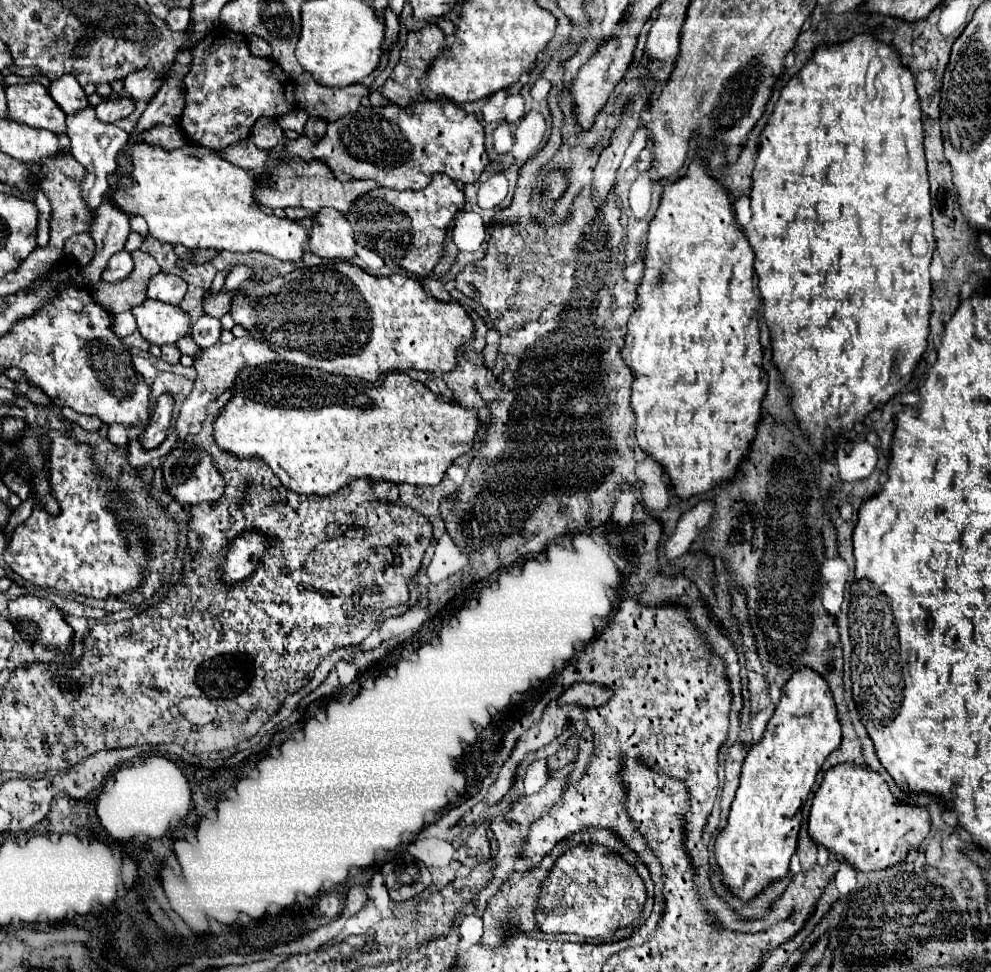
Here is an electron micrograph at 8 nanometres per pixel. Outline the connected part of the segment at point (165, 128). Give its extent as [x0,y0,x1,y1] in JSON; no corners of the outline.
[142,125,186,149]

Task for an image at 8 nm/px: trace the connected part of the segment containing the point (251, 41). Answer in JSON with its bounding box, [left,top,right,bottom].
[248,35,272,59]

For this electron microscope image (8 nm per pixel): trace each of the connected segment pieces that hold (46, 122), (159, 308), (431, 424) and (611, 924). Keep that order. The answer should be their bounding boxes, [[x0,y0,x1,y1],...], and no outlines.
[[6,83,66,133],[132,299,190,347],[214,363,480,495],[536,843,644,939]]

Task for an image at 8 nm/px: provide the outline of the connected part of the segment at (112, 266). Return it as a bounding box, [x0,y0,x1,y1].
[102,251,134,281]

